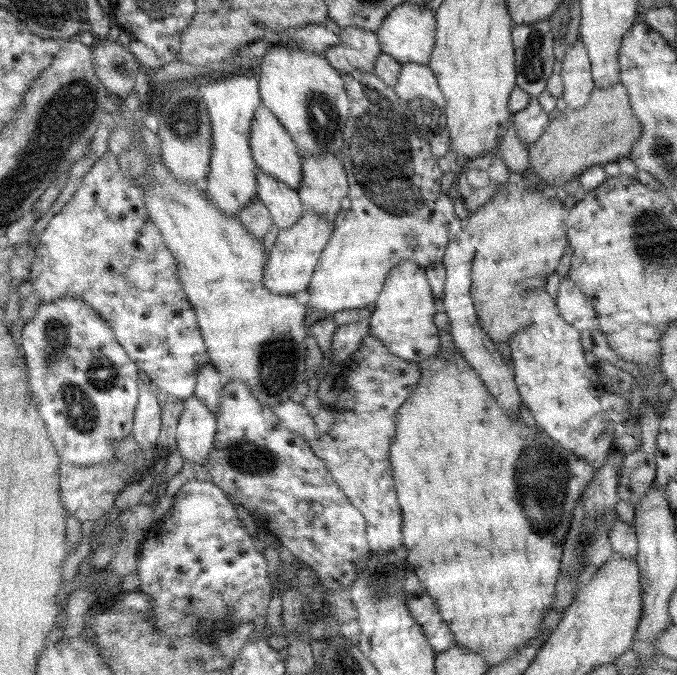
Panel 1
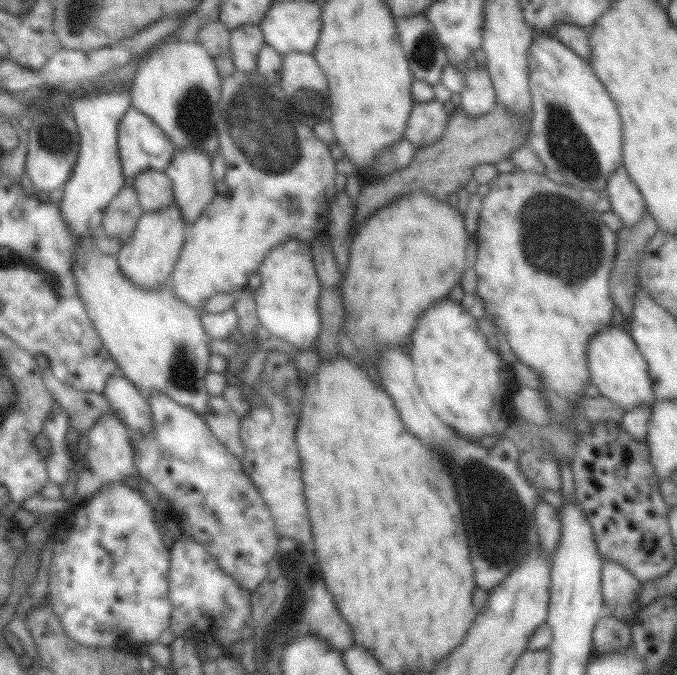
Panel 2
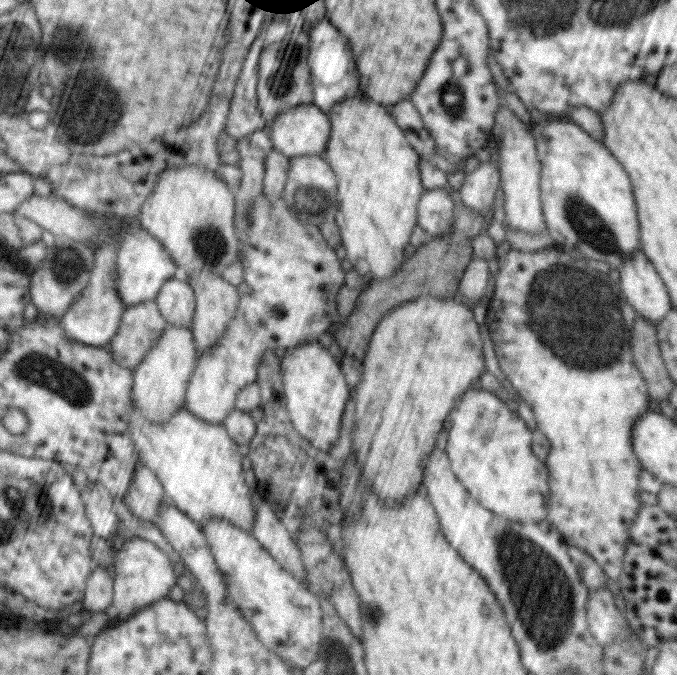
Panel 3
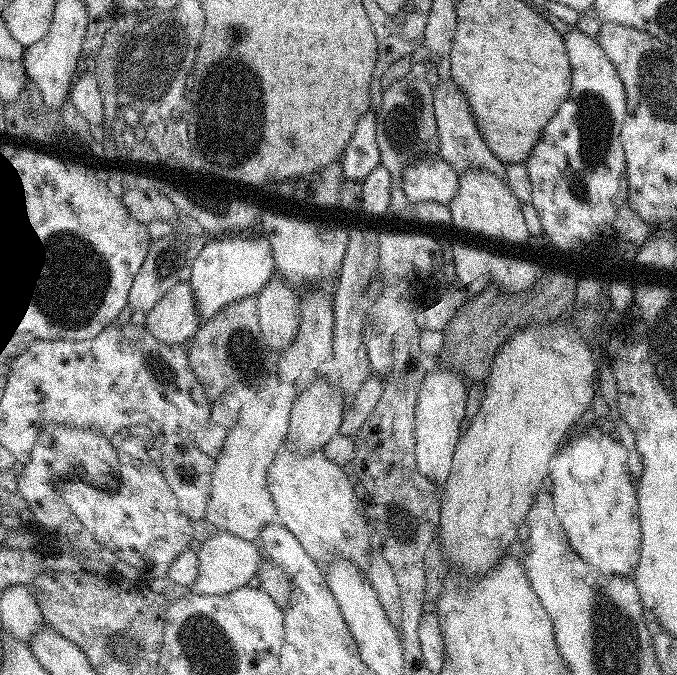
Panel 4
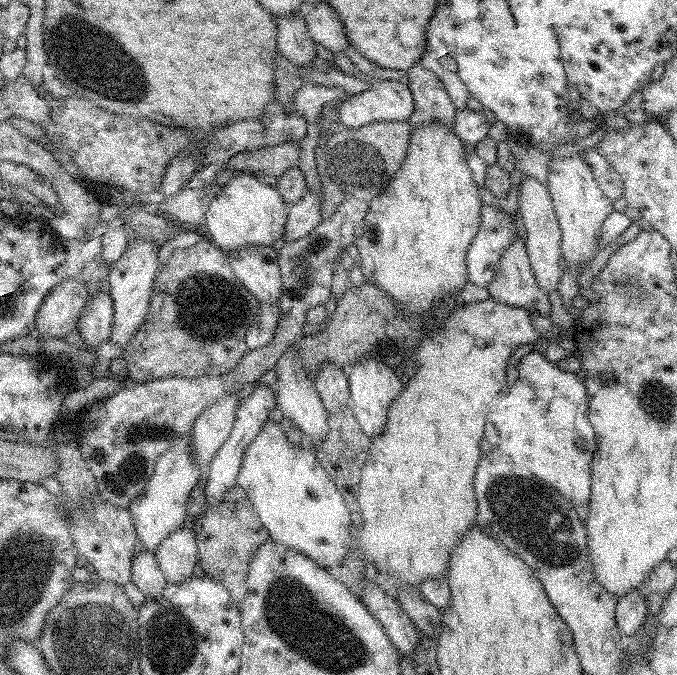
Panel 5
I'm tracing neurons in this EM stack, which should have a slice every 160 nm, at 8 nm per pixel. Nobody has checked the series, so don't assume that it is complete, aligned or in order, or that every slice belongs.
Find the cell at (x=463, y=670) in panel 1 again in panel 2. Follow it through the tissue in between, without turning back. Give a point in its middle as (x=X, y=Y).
(x=361, y=664)

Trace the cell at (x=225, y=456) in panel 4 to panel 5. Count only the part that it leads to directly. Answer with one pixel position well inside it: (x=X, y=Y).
(x=159, y=510)

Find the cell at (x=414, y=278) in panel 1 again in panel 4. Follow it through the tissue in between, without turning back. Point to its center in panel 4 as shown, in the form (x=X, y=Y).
(x=441, y=405)

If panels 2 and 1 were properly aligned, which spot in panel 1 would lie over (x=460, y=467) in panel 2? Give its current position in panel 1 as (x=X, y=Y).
(x=556, y=490)

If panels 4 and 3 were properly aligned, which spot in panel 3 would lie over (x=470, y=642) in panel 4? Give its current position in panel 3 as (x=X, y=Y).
(x=395, y=612)

